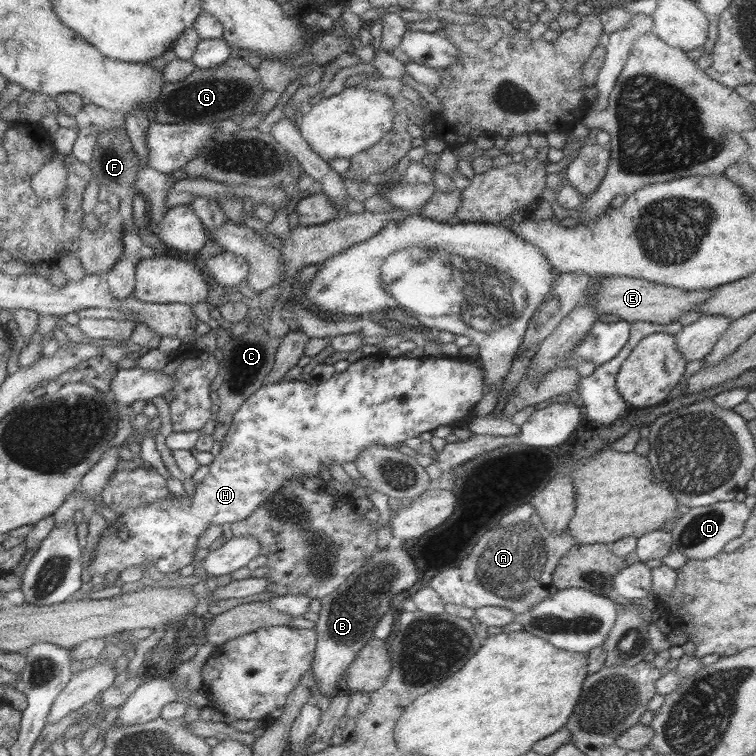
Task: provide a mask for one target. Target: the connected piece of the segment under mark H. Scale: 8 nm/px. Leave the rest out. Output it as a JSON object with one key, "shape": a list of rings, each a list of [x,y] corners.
{"shape":[[[420,353],[412,355],[401,355],[398,357],[390,358],[388,354],[370,354],[359,359],[354,363],[350,363],[347,370],[343,372],[335,372],[330,379],[320,384],[309,384],[308,382],[300,381],[298,379],[293,381],[282,380],[280,382],[274,382],[272,384],[263,384],[256,392],[253,392],[243,403],[242,406],[236,411],[232,424],[221,442],[221,451],[216,455],[213,461],[209,464],[207,469],[209,474],[206,475],[202,482],[196,485],[196,491],[194,492],[194,498],[176,497],[172,494],[169,498],[154,503],[148,503],[147,506],[140,508],[128,508],[119,517],[120,526],[126,528],[130,533],[127,540],[121,540],[118,536],[117,528],[109,526],[103,531],[102,537],[93,550],[91,560],[89,560],[89,567],[84,567],[90,571],[90,574],[99,575],[105,577],[110,572],[122,573],[122,571],[137,567],[149,567],[153,565],[158,573],[173,576],[181,569],[185,569],[187,565],[190,565],[194,561],[195,552],[199,538],[203,535],[210,525],[228,525],[236,523],[248,518],[252,515],[252,512],[259,508],[271,495],[283,488],[288,481],[292,479],[300,479],[304,482],[309,477],[320,476],[320,469],[326,465],[330,468],[333,464],[344,464],[344,462],[356,462],[356,457],[360,455],[362,449],[368,447],[368,445],[382,445],[392,446],[396,448],[403,444],[404,441],[419,437],[422,432],[431,432],[436,430],[438,426],[456,426],[459,424],[466,425],[472,420],[472,412],[476,408],[476,404],[482,400],[484,392],[484,374],[482,374],[482,367],[474,361],[472,358],[464,359],[460,357],[453,358],[452,356],[444,357],[425,357]]]}

